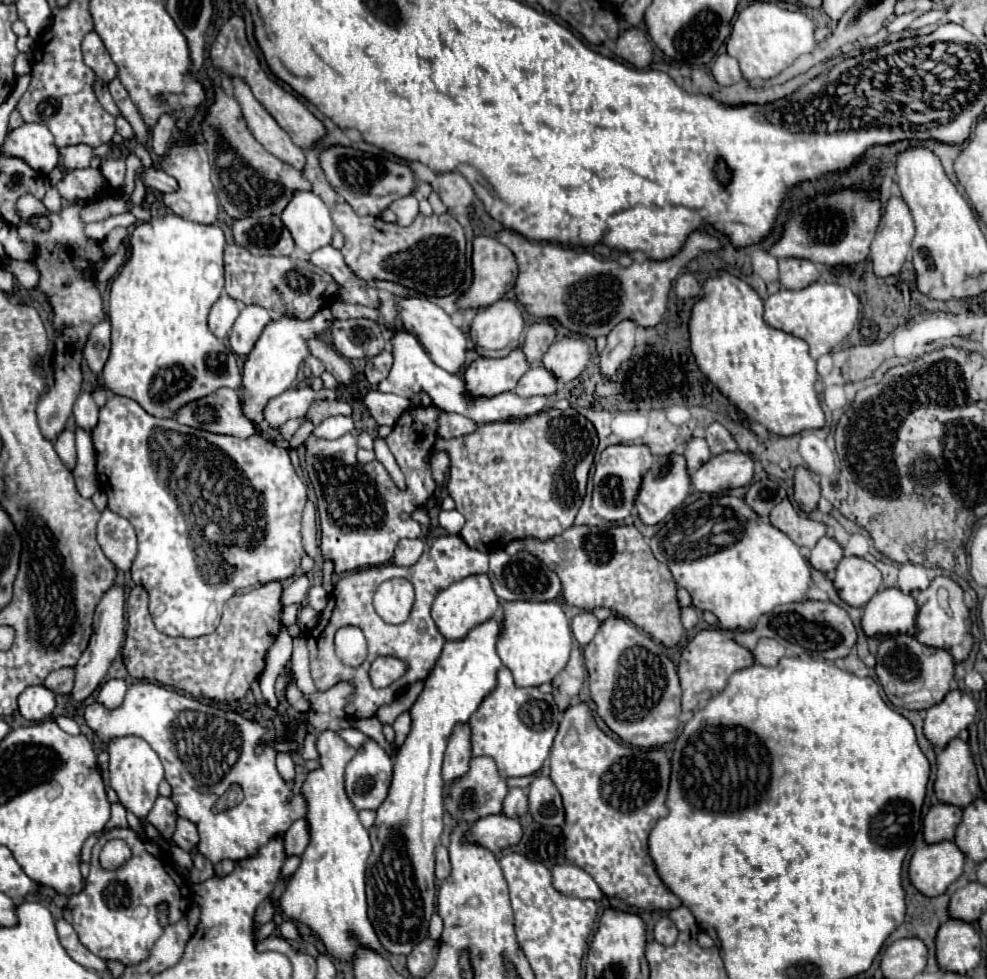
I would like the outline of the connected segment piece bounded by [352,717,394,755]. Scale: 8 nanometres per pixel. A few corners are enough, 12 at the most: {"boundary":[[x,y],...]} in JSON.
{"boundary":[[378,717],[360,719],[352,723],[356,729],[364,731],[378,745],[386,747],[392,755],[392,745],[382,735],[382,723]]}

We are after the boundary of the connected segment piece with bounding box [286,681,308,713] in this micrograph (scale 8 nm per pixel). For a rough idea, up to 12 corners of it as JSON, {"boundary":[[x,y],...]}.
{"boundary":[[292,681],[286,689],[288,703],[296,711],[306,711],[308,701]]}

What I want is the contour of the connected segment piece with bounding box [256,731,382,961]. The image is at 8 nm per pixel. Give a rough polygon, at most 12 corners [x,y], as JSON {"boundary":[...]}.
{"boundary":[[336,731],[300,789],[310,843],[274,909],[332,957],[382,953],[366,915],[372,847],[344,791],[356,755]]}

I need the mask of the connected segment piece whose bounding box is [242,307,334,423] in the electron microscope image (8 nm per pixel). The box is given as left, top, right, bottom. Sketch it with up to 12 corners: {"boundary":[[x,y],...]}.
{"boundary":[[330,309],[282,315],[266,325],[244,363],[244,415],[284,393],[326,333]]}

